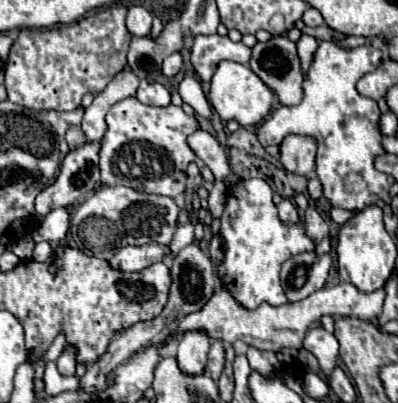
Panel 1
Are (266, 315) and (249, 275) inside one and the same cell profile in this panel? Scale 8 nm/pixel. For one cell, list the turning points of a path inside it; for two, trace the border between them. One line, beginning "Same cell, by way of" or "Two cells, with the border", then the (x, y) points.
Two cells, with the border (219, 287), (228, 291), (236, 300), (236, 303), (246, 309), (256, 309), (256, 307), (264, 303), (280, 306), (289, 302)

